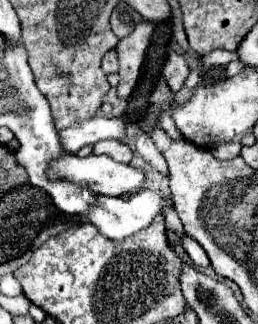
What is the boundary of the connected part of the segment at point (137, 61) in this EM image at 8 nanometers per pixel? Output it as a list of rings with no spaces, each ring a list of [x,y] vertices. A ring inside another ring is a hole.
[[[140,21],[136,25],[136,29],[118,41],[116,49],[118,49],[118,59],[120,59],[120,85],[116,87],[118,97],[120,99],[128,99],[131,97],[138,81],[141,78],[142,61],[146,55],[146,49],[150,45],[154,33],[154,25]]]

